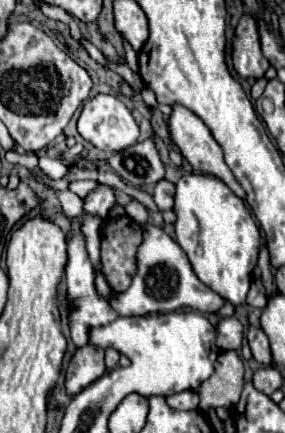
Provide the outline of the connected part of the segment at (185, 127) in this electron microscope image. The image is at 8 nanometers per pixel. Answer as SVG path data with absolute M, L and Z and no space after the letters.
M174 104L172 108L174 108L174 112L172 112L172 116L170 116L168 128L170 128L170 132L172 132L172 138L174 138L176 146L180 148L182 156L190 162L190 166L194 168L194 172L202 172L202 174L216 176L216 178L222 180L238 198L244 198L246 194L244 194L242 186L236 182L234 174L232 174L230 168L226 166L226 162L224 162L224 158L222 158L222 148L220 148L220 144L214 140L214 136L212 136L210 130L206 128L206 124L204 124L196 114L192 114L188 108L184 108L184 106L180 106L180 104Z

